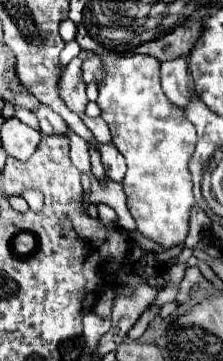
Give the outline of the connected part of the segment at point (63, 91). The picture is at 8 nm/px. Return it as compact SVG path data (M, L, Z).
M78 58L78 66L66 66L60 80L58 80L58 94L66 102L66 106L76 112L78 116L84 116L88 98L86 98L86 84L80 76L82 60Z

